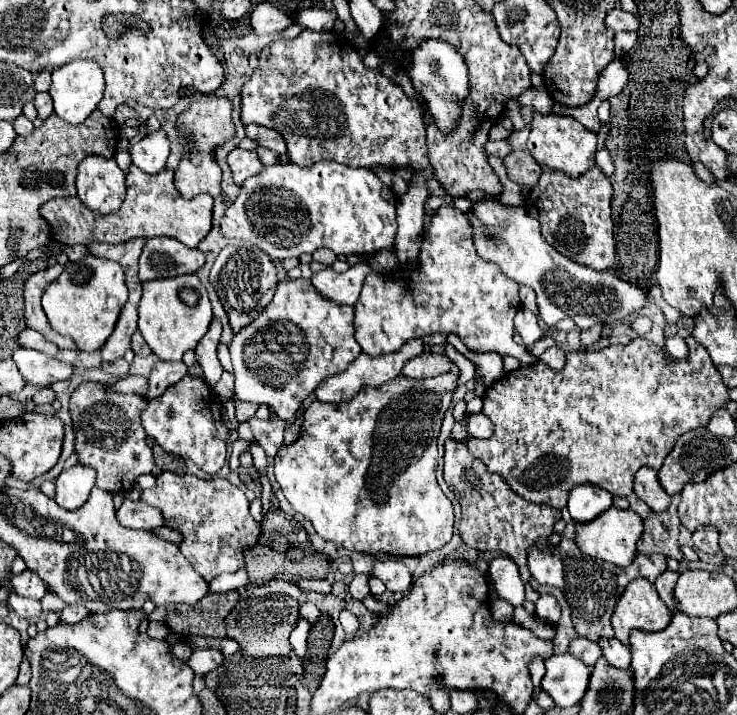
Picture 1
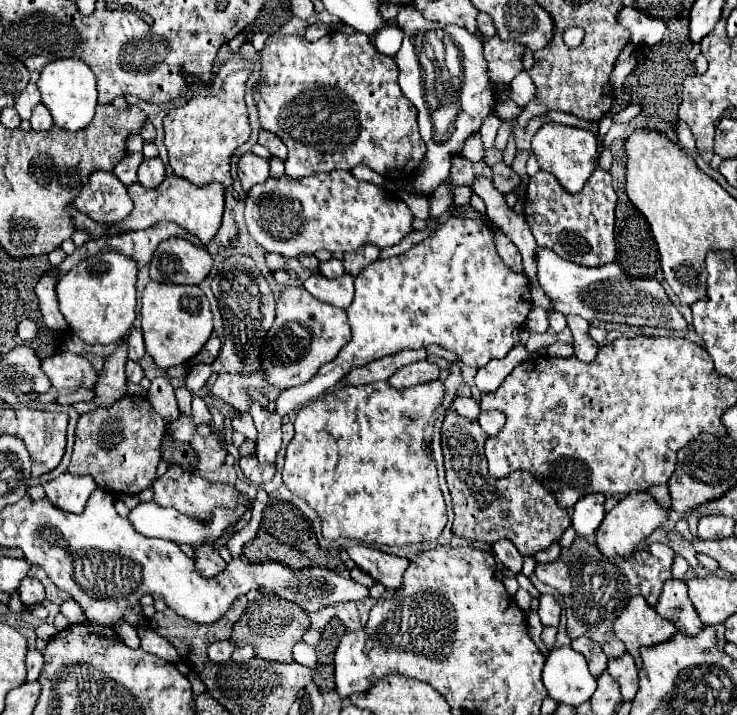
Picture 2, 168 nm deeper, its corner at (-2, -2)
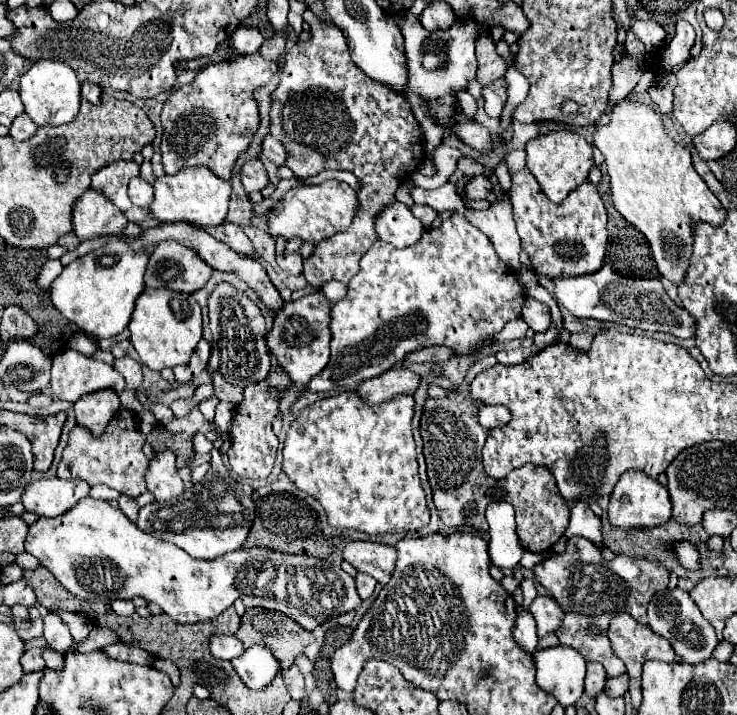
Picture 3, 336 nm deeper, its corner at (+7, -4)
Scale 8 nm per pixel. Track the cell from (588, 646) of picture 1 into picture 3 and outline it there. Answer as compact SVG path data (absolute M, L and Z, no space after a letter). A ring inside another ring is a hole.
M588 663L584 693L596 697L598 693L604 691L604 683L606 683L606 669L600 663Z

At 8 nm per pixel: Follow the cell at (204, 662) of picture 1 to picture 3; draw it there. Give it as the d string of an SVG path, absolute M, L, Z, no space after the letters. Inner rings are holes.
M212 635L210 637L210 651L216 659L234 659L242 655L244 647L236 635Z

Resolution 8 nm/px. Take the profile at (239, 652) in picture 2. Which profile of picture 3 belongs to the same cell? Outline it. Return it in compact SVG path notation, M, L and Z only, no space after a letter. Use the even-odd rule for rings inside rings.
M254 645L246 649L240 657L232 659L236 673L240 675L242 683L252 689L260 691L272 683L272 679L282 671L278 659L272 655L268 647Z

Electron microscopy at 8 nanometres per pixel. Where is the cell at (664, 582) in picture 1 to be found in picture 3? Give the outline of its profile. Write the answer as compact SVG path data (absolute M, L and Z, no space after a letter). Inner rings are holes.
M678 587L674 591L664 591L652 597L652 601L648 603L648 625L656 635L664 637L674 647L676 655L682 661L690 665L710 659L714 647L718 645L714 627L702 617L700 609L696 609L696 603L692 601L692 597Z

